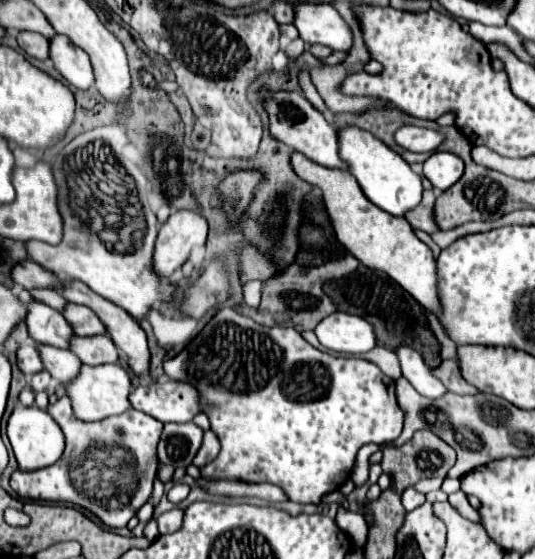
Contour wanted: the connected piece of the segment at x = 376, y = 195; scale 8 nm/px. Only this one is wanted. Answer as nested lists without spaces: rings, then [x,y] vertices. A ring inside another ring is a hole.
[[[347,127],[339,131],[339,145],[341,145],[341,159],[349,163],[349,173],[359,181],[367,199],[375,203],[379,209],[395,217],[405,217],[407,211],[415,209],[421,203],[423,197],[421,175],[413,173],[407,161],[393,149],[389,149],[383,141],[379,141],[377,137],[369,135],[363,129]]]

